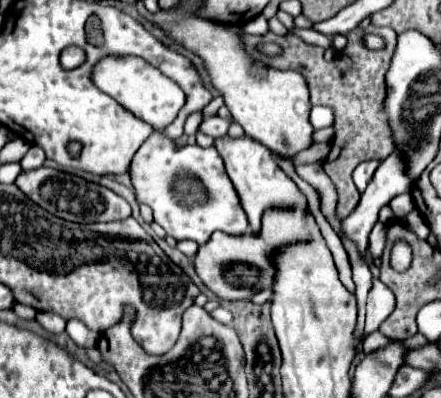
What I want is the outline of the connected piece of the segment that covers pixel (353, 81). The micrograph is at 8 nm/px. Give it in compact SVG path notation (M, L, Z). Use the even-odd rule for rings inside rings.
M377 26L369 28L355 28L347 34L347 46L343 48L343 58L333 58L331 62L321 60L321 46L305 44L299 36L287 34L287 36L277 36L273 32L267 32L265 36L243 36L243 46L245 50L251 48L257 52L259 42L277 42L283 48L281 56L269 58L259 54L259 62L267 64L269 68L277 70L295 70L299 72L309 86L311 92L311 104L323 104L335 108L335 142L331 144L329 158L325 160L323 168L337 186L339 192L339 202L337 202L337 214L341 218L347 218L355 206L359 204L359 190L353 184L353 170L357 164L365 160L385 160L393 150L395 142L391 136L391 128L387 124L387 114L383 110L383 100L387 96L387 86L385 86L385 72L389 70L393 50L395 50L395 38L397 34L389 28L381 30ZM367 32L375 32L385 38L387 46L383 50L367 50L361 42L361 36Z

